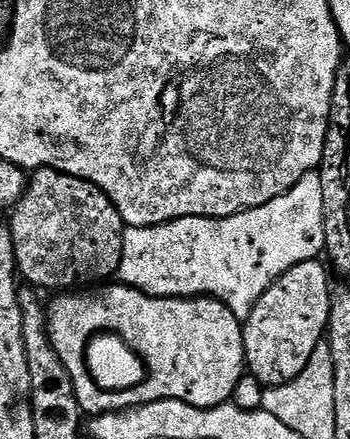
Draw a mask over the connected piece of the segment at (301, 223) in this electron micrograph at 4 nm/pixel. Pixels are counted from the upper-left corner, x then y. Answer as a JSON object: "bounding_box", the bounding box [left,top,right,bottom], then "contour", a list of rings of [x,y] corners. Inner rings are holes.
{"bounding_box":[117,171,325,322],"contour":[[[318,171],[305,174],[297,186],[285,194],[265,202],[265,206],[234,212],[220,220],[204,216],[190,216],[170,220],[168,224],[154,224],[148,228],[123,229],[123,253],[117,276],[124,284],[150,296],[209,296],[220,300],[241,322],[249,318],[253,306],[293,266],[320,259],[324,255],[325,222],[321,206],[321,178]]]}

